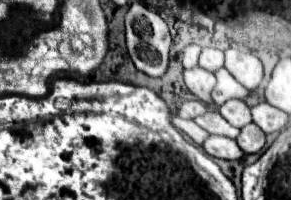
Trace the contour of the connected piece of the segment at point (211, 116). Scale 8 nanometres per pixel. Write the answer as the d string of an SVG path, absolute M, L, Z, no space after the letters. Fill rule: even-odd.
M210 107L206 109L206 113L194 117L194 121L196 121L202 129L206 129L208 133L226 135L226 137L230 137L230 139L236 139L236 135L240 133L240 129L236 129L234 125L230 125L218 111L214 111L214 109L210 109Z

